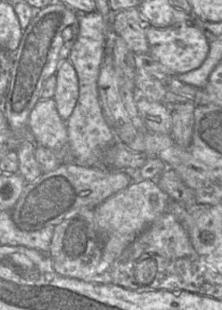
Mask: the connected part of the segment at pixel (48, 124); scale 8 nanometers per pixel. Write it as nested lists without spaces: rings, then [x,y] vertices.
[[[53,98],[41,99],[35,105],[29,115],[27,129],[36,146],[57,152],[67,145],[67,127]]]

